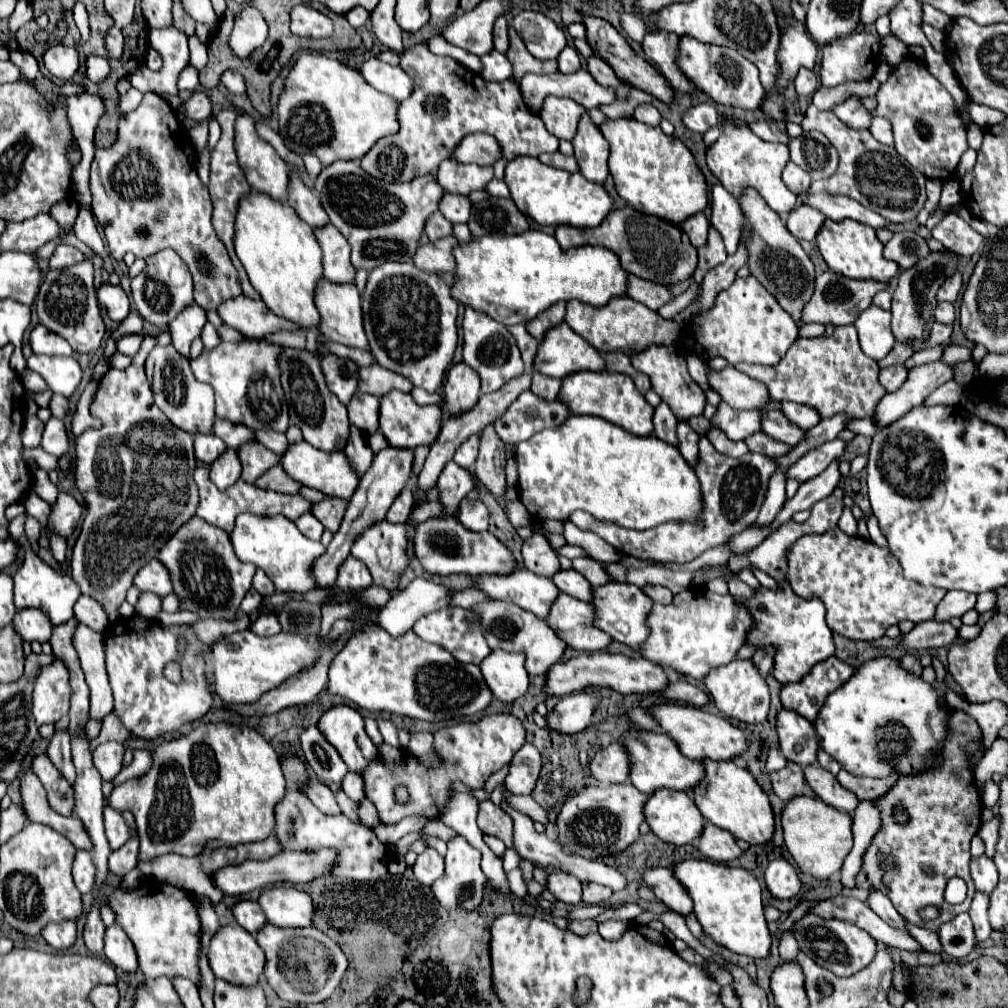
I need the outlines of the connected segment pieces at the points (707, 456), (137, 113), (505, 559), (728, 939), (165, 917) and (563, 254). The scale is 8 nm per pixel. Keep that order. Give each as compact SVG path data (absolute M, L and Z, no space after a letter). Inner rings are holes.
M701 436L699 440L699 458L693 464L693 470L701 482L701 498L703 508L699 514L701 528L691 522L665 522L651 530L623 530L621 526L605 520L597 520L591 514L577 510L569 516L569 520L581 528L595 532L611 546L619 548L623 554L631 554L639 560L657 560L657 562L691 562L705 550L713 546L725 544L733 534L739 534L745 530L745 526L751 526L757 520L761 502L765 500L765 486L769 482L769 474L773 474L773 462L767 456L747 452L741 458L731 458L725 454L719 454L713 444Z
M143 94L141 104L119 118L117 140L109 148L97 148L91 164L91 194L93 194L93 214L103 226L111 256L123 260L125 252L133 252L137 258L147 258L161 248L175 250L193 274L193 300L203 310L215 310L221 300L237 298L241 294L237 270L231 266L231 258L217 238L211 226L213 204L207 188L195 170L195 150L191 148L183 124L177 120L173 108L159 94Z
M429 518L427 522L417 526L415 534L415 554L427 572L433 574L513 574L517 566L517 558L511 554L507 546L489 534L489 532L471 532L463 530L463 526L455 518Z
M697 858L679 860L671 866L671 870L693 900L697 920L703 926L703 932L713 938L713 942L749 958L765 958L769 954L771 934L763 916L761 886L751 872Z
M153 882L153 898L147 896L149 892L151 888L149 884L145 884L137 890L115 888L115 892L109 896L109 904L117 912L117 924L123 926L137 950L139 968L143 970L147 980L155 980L159 976L173 980L181 976L189 978L191 982L195 982L195 986L199 986L199 954L203 944L201 918L195 900L191 900L189 894L181 888L161 882Z
M527 230L515 236L471 238L467 244L459 242L453 248L453 258L455 272L451 282L451 296L463 306L471 306L477 312L487 312L487 316L505 326L525 324L529 318L535 318L541 314L541 310L547 310L553 306L553 302L559 300L581 300L591 306L605 306L613 296L625 296L627 272L621 270L621 264L617 264L617 256L611 250L605 250L603 246L579 246L563 250L555 236L549 236L541 230Z

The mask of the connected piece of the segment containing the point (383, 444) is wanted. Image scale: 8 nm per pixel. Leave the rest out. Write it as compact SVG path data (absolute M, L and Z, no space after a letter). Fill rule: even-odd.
M380 431L370 435L367 443L375 454L388 446L387 440L385 440L385 437Z

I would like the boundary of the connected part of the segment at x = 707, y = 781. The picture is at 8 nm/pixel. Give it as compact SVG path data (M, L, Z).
M703 760L705 778L693 790L695 804L711 824L729 830L735 838L745 840L747 844L765 844L773 838L775 818L767 794L749 774L749 770L739 768L733 760Z

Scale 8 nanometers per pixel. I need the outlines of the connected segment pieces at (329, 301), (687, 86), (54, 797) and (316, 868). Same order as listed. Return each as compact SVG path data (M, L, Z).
M321 280L315 292L315 304L321 314L321 334L331 342L369 350L363 330L361 300L355 286L333 286Z
M665 30L647 32L647 36L643 40L643 50L645 50L647 58L651 58L653 62L659 64L663 76L671 82L673 88L687 92L687 94L697 92L697 88L691 82L687 82L685 74L681 74L681 70L677 70L677 66L675 66L677 34L665 32Z
M39 754L33 758L33 772L39 776L39 780L43 782L47 790L49 806L63 816L73 816L75 814L75 790L65 780L65 776L53 766L47 754Z
M321 850L317 856L309 852L281 852L269 860L261 860L261 862L249 860L249 862L243 862L241 866L225 866L225 870L217 870L217 874L213 874L213 884L229 896L241 896L241 894L261 890L271 884L281 884L281 882L303 884L317 876L329 874L333 866L333 858L335 858L333 850Z

